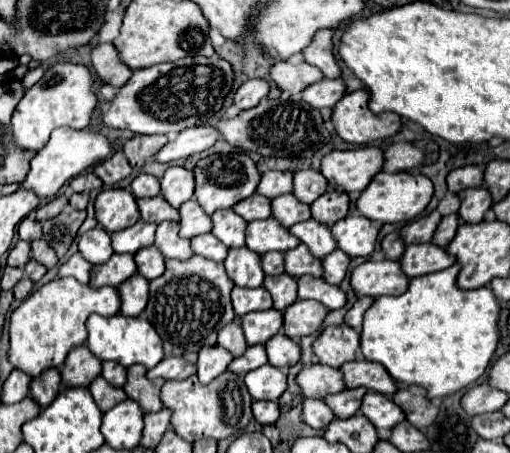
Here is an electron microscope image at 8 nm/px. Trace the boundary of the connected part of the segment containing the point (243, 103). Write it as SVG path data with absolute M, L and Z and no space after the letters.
M249 79L245 81L233 97L233 105L237 109L251 109L269 93L269 83L265 79Z

